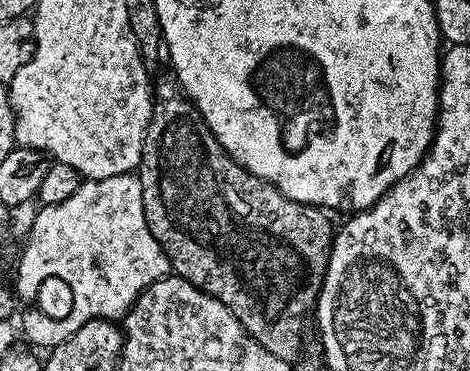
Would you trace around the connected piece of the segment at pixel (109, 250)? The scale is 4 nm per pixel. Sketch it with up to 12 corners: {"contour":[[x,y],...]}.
{"contour":[[140,174],[82,182],[42,206],[16,298],[47,277],[74,309],[30,309],[24,342],[51,349],[120,320],[170,274]]}

